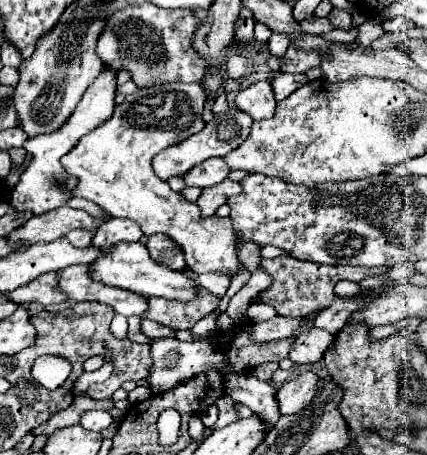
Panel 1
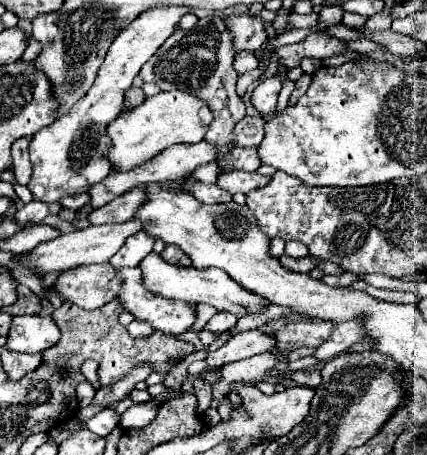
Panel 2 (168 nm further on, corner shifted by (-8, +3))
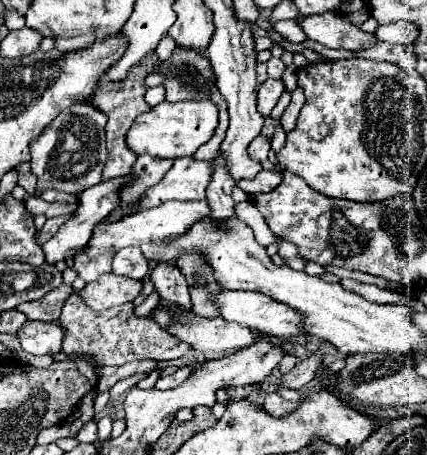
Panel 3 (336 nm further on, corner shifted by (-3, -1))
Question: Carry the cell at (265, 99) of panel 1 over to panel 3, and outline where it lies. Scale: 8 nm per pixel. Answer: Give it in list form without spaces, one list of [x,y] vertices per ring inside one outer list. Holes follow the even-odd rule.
[[[267,79],[267,81],[259,87],[259,91],[257,91],[257,111],[259,111],[263,117],[267,117],[267,115],[271,113],[271,109],[275,107],[279,95],[283,93],[283,89],[285,89],[283,81],[275,81],[275,79]]]

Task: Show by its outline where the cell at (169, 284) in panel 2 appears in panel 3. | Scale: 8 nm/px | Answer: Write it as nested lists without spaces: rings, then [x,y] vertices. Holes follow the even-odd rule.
[[[219,289],[215,293],[211,293],[211,303],[217,303],[219,313],[225,321],[235,321],[243,327],[249,327],[253,331],[259,331],[267,337],[279,337],[279,339],[301,339],[305,337],[303,327],[299,325],[301,321],[301,313],[297,313],[295,309],[273,301],[271,297],[263,295],[263,293],[255,293],[255,291],[231,291],[231,289]]]

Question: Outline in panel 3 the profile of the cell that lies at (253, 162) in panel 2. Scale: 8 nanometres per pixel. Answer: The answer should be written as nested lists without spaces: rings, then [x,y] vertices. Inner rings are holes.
[[[259,135],[257,139],[253,139],[247,151],[251,151],[251,159],[255,159],[259,163],[263,159],[267,159],[267,153],[269,153],[269,141],[267,141],[267,137],[265,135]]]

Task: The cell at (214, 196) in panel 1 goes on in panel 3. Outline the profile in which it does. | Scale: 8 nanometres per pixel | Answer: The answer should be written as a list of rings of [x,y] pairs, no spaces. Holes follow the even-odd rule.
[[[259,171],[259,175],[255,179],[237,181],[237,187],[241,187],[247,195],[253,195],[253,193],[267,193],[267,191],[271,191],[279,183],[281,183],[281,173]]]

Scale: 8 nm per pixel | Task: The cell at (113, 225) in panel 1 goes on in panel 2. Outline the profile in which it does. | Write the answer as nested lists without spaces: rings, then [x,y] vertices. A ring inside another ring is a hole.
[[[140,231],[140,235],[132,235],[132,239],[128,239],[128,243],[124,243],[124,247],[120,247],[120,251],[110,259],[112,267],[138,267],[140,261],[152,251],[154,247],[154,239],[148,237],[144,231]]]

